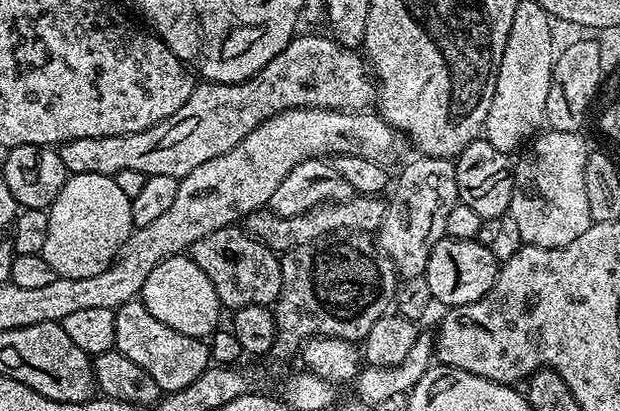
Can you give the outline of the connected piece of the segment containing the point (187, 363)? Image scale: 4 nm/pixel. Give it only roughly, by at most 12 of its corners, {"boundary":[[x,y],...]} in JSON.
{"boundary":[[142,299],[115,309],[114,351],[160,393],[211,364],[206,339],[157,322]]}

